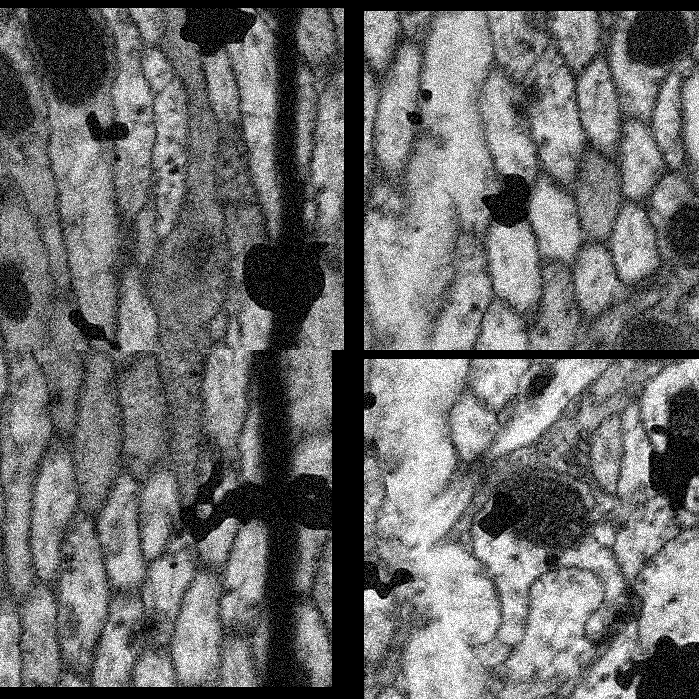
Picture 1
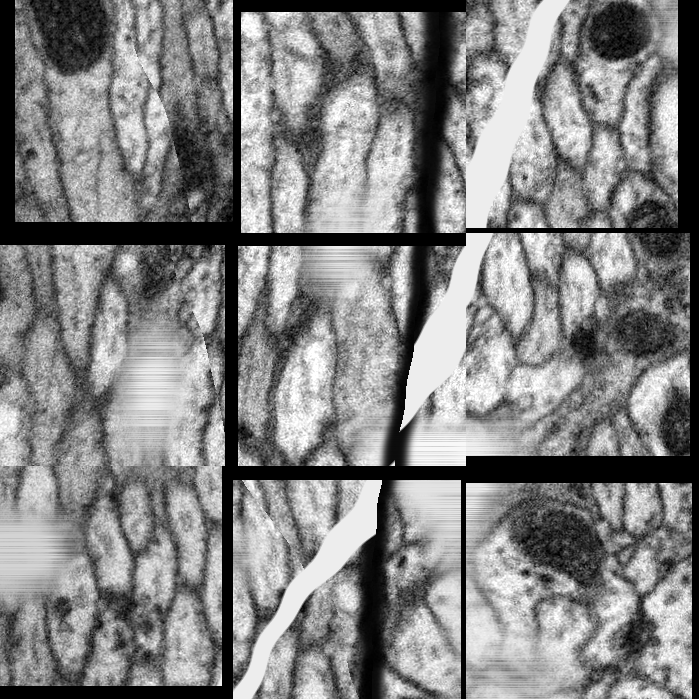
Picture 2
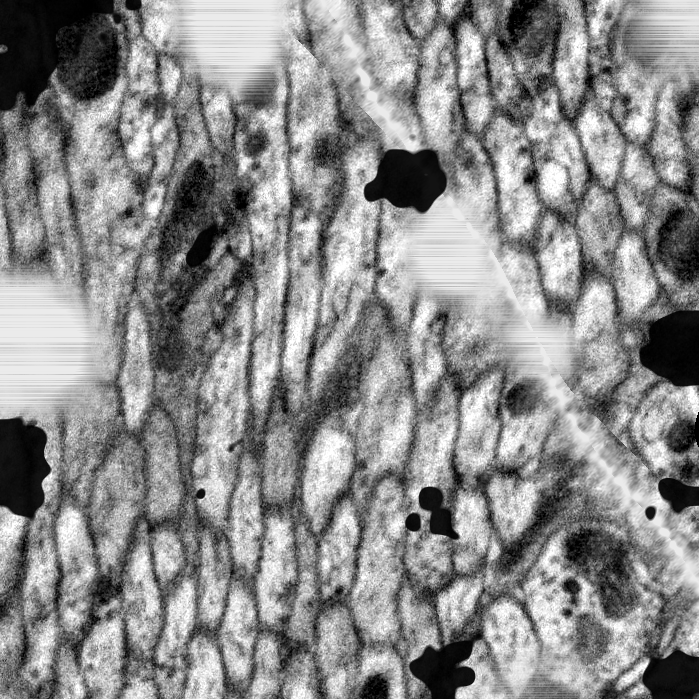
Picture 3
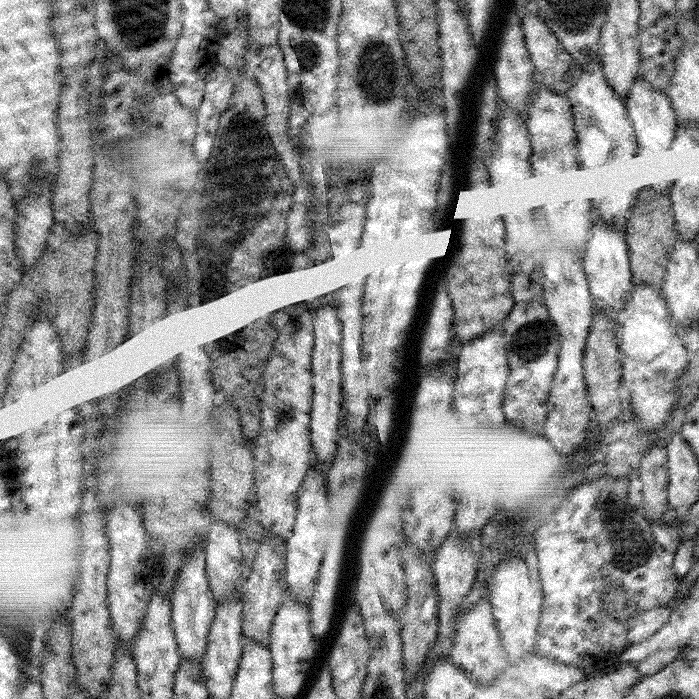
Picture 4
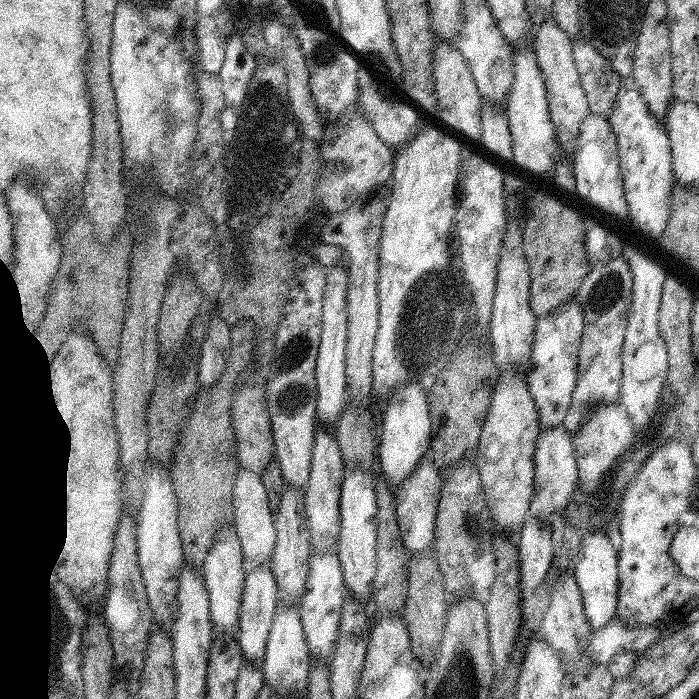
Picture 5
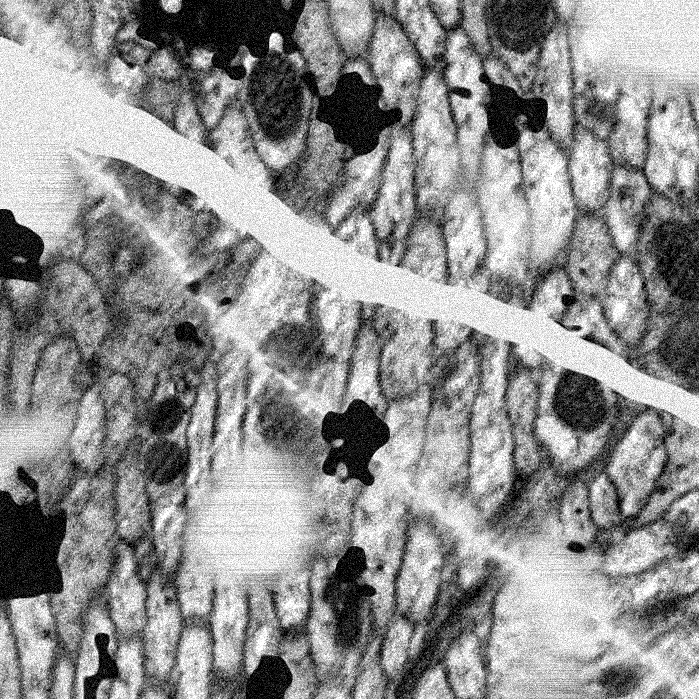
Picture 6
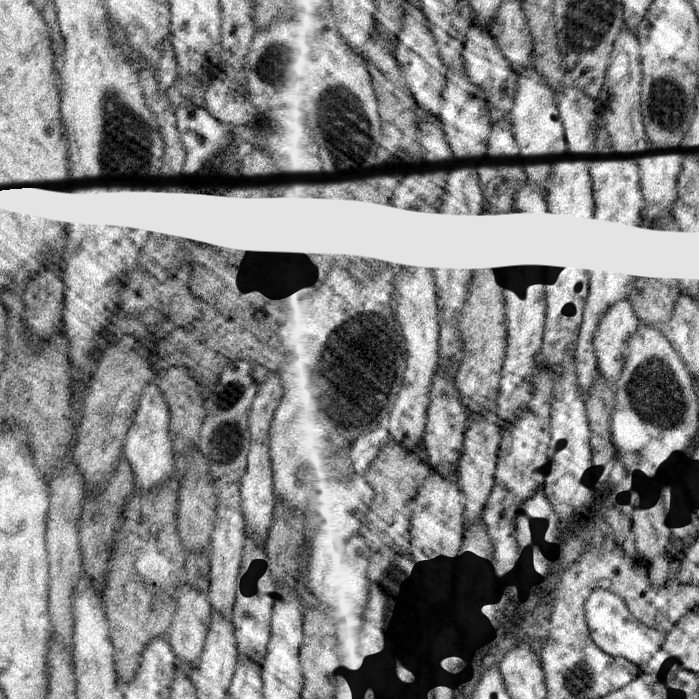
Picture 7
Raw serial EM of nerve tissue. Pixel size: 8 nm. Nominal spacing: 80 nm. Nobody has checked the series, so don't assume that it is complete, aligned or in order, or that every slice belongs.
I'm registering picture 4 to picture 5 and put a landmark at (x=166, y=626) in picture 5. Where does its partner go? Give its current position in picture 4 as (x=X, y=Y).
(x=136, y=678)

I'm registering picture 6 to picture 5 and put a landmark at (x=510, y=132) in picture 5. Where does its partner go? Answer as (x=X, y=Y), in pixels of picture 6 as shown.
(x=411, y=127)

